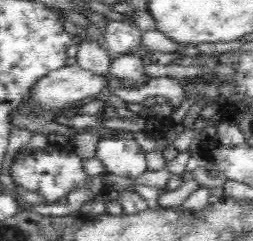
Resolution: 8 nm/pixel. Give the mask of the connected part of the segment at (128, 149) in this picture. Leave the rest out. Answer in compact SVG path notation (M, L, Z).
M134 137L100 139L95 153L108 173L114 173L120 177L136 179L147 170L145 152L136 143Z

